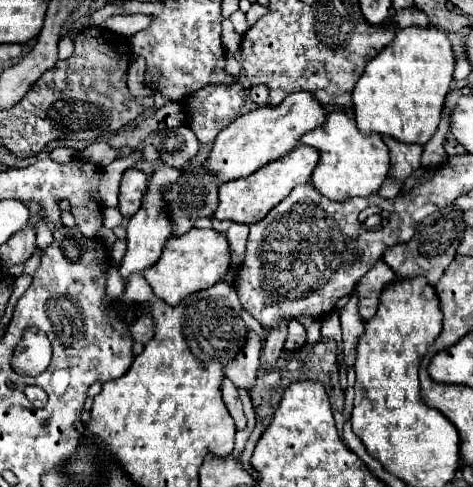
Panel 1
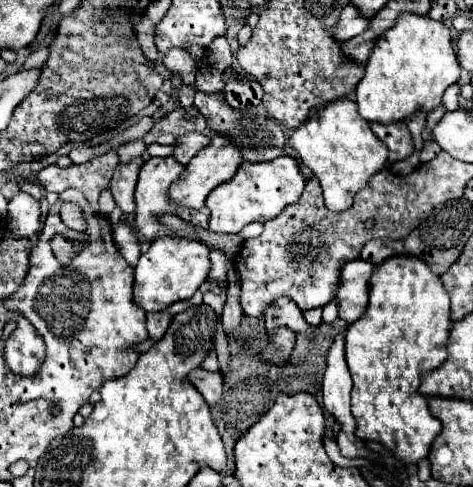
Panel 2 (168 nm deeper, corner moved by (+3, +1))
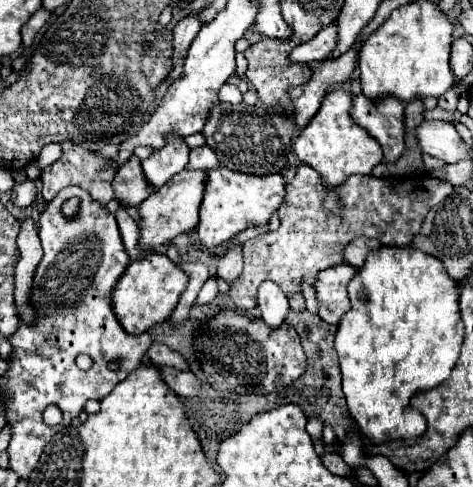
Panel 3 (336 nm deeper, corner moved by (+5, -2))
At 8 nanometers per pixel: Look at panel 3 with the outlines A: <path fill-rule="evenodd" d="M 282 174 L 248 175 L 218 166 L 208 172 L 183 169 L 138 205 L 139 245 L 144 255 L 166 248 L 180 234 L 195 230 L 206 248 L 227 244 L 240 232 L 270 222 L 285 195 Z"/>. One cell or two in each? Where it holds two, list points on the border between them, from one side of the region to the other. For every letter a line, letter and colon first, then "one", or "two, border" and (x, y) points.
A: two, border (206, 172), (200, 201), (195, 229)

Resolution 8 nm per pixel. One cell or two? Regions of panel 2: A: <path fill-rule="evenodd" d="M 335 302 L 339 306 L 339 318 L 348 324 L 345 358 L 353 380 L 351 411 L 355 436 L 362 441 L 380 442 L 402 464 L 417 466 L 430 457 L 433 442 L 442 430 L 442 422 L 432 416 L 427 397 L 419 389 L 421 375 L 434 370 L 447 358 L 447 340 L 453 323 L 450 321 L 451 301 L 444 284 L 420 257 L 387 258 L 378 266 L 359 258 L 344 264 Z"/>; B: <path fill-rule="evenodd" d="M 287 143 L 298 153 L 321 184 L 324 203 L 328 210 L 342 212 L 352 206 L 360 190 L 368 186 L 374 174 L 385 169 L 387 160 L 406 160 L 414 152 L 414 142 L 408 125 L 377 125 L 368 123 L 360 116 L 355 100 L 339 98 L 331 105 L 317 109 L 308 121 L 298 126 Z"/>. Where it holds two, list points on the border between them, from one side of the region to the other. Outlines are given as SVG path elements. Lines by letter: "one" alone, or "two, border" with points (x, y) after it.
A: two, border (376, 266), (369, 277), (368, 301), (365, 310), (359, 318), (348, 325)
B: two, border (370, 123), (371, 131), (387, 148), (388, 159)

